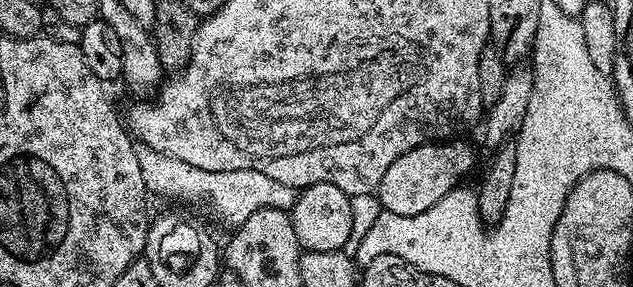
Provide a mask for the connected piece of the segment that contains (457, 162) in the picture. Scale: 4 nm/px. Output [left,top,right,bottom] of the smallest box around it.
[375,139,473,215]

